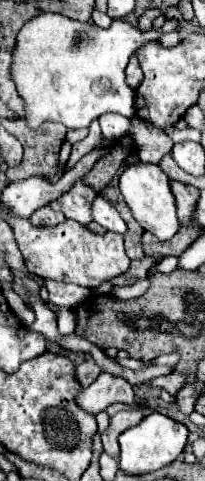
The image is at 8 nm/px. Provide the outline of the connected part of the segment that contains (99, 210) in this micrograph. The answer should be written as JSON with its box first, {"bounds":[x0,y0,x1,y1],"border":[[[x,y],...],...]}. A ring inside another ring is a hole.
{"bounds":[92,196,127,234],"border":[[[98,196],[92,204],[92,216],[94,216],[94,222],[102,224],[106,230],[112,230],[119,234],[124,234],[127,230],[125,222],[122,220],[120,214],[116,212],[116,208],[106,202],[102,196]]]}

